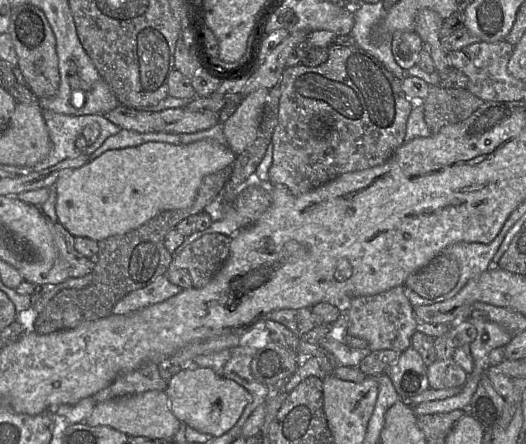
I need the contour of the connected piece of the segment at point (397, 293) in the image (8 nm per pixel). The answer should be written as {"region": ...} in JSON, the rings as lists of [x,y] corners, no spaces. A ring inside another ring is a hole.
{"region":[[[405,285],[393,287],[373,295],[352,298],[347,303],[346,333],[366,340],[374,350],[394,349],[401,352],[411,346],[411,339],[417,330],[418,321],[414,307],[405,293]]]}

